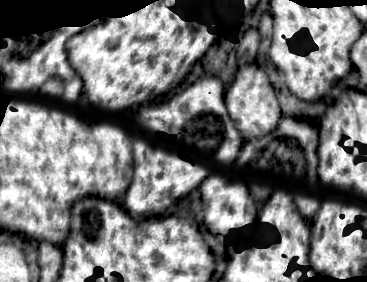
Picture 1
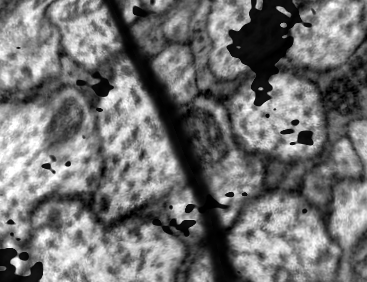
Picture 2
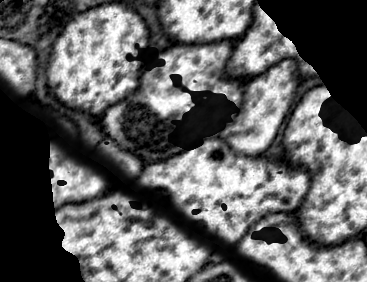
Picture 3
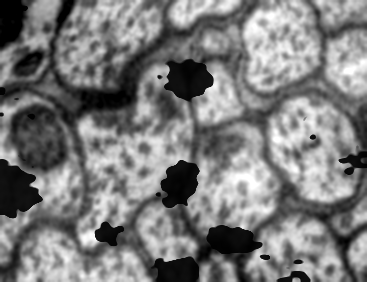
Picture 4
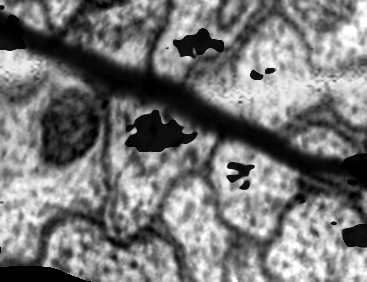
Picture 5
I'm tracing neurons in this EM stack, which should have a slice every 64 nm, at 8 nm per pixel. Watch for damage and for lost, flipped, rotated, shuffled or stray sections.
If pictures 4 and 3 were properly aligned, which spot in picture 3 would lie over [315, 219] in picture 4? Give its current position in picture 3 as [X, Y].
[166, 6]

